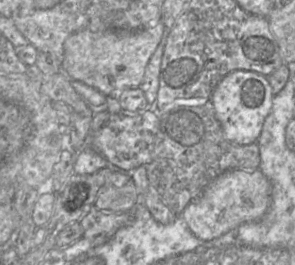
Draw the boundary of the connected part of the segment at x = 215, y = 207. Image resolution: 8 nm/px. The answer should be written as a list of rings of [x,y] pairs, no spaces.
[[[228,170],[215,179],[180,214],[190,231],[199,239],[210,241],[228,233],[243,223],[262,218],[271,203],[272,185],[259,170]]]

